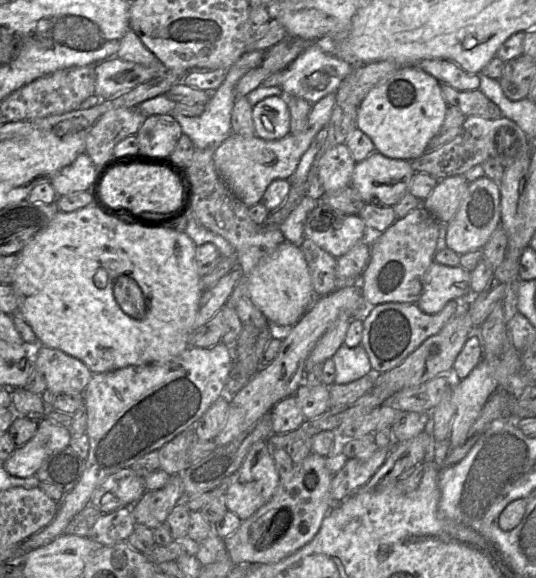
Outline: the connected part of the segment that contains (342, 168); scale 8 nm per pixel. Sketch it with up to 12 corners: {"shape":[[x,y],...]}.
{"shape":[[346,143],[317,163],[325,193],[350,185],[355,165]]}

